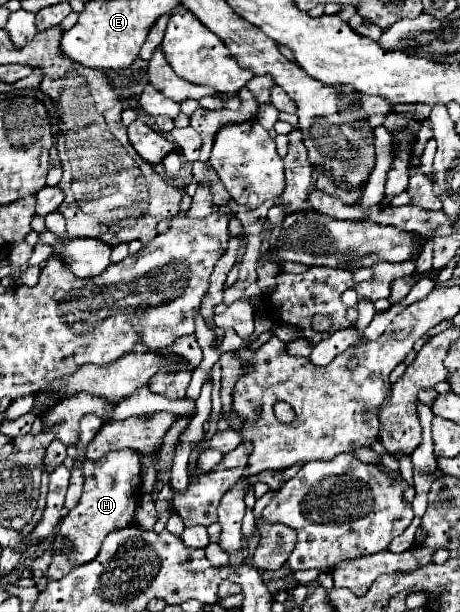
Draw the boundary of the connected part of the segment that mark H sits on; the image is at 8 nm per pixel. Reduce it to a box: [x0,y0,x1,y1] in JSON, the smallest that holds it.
[48,450,140,578]

